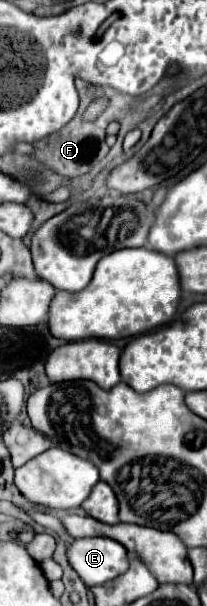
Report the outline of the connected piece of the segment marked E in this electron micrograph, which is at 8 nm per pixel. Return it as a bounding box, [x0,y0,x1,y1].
[68,538,128,586]

